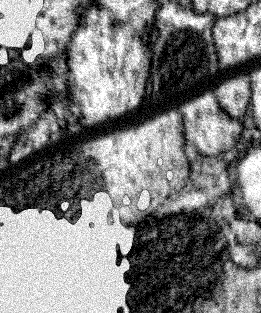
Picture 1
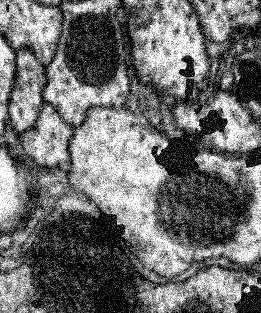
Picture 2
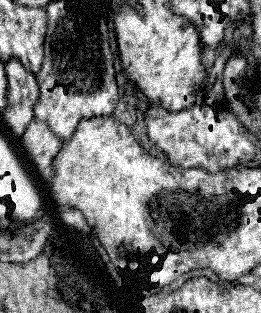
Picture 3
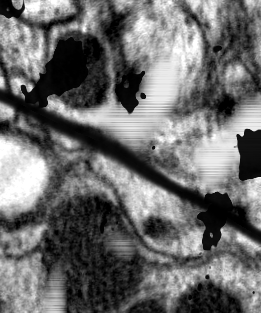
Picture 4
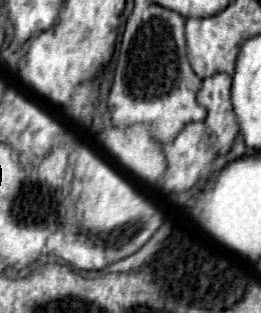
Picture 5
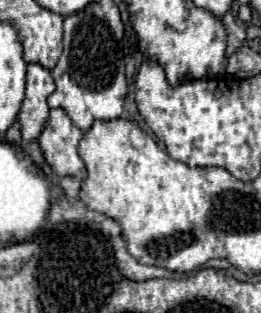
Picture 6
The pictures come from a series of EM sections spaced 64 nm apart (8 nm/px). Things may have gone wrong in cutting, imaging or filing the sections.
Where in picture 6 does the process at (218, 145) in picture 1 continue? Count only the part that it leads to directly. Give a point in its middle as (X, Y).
(60, 142)

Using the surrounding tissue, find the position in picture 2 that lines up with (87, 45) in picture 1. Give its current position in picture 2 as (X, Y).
(184, 33)

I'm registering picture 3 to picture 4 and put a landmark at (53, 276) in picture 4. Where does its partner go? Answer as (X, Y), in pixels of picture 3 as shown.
(62, 277)

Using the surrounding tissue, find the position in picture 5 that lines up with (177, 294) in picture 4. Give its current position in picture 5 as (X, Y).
(108, 306)

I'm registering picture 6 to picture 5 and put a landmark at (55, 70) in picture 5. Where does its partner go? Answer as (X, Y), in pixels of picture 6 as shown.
(184, 51)

